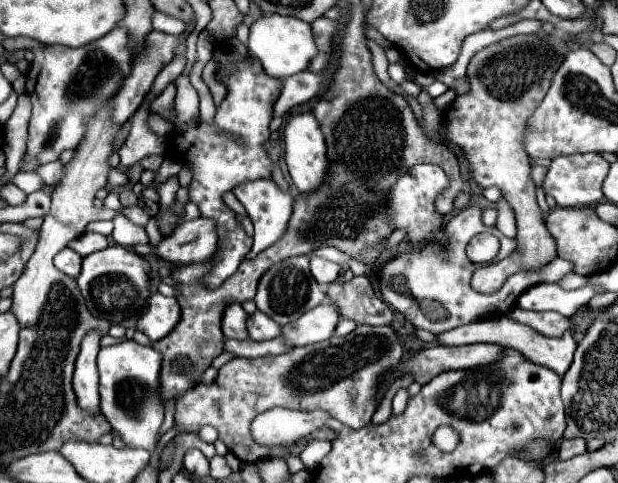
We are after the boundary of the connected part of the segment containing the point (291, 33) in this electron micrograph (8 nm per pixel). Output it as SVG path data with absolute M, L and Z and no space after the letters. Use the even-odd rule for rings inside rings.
M262 16L256 20L250 28L250 40L248 50L262 62L266 68L288 68L288 70L266 70L272 78L288 78L292 74L304 72L310 66L310 60L318 54L318 48L314 44L312 26L304 20L298 20L294 16Z

